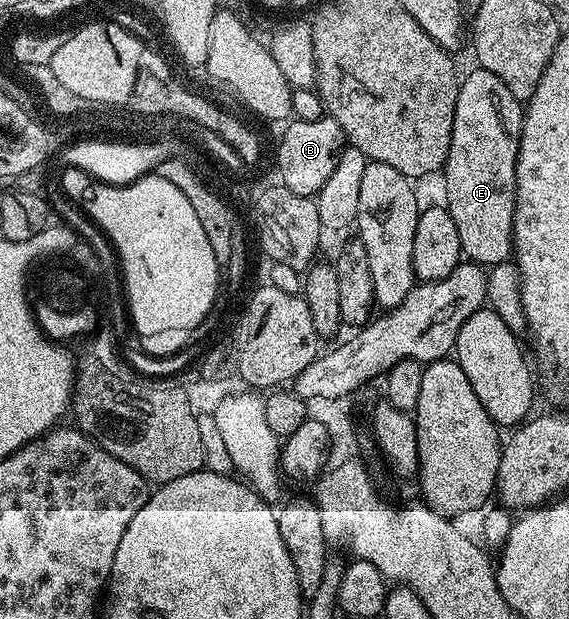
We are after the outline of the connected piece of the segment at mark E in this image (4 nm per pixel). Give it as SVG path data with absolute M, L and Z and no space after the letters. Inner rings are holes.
M477 66L474 72L460 77L455 98L455 122L451 126L451 146L447 150L443 177L445 176L444 207L448 208L455 230L459 234L459 246L466 261L492 266L510 259L513 252L513 211L517 201L518 132L525 120L522 101L507 90L507 86L491 70Z

